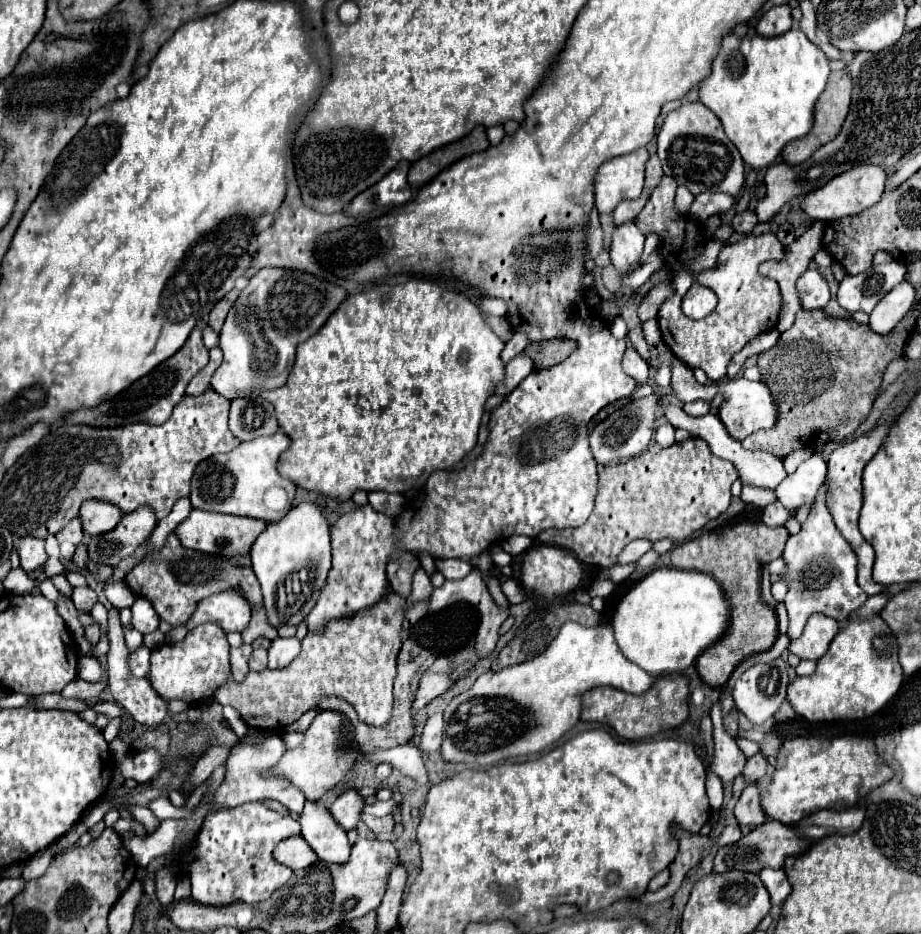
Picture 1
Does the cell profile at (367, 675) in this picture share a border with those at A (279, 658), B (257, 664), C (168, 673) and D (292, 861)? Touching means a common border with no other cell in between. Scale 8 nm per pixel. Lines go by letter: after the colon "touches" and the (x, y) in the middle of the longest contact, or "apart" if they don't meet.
A: touches (290, 661)
B: touches (258, 670)
C: touches (219, 686)
D: apart

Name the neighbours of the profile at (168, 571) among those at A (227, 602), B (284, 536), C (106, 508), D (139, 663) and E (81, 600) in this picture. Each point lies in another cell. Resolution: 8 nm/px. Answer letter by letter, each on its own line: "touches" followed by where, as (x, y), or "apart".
A: touches (205, 598)
B: touches (259, 585)
C: apart
D: apart
E: apart

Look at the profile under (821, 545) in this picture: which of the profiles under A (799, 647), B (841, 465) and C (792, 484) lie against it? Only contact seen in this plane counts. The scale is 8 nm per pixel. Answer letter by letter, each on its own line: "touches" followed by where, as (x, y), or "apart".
A: touches (813, 614)
B: touches (846, 542)
C: touches (816, 495)

